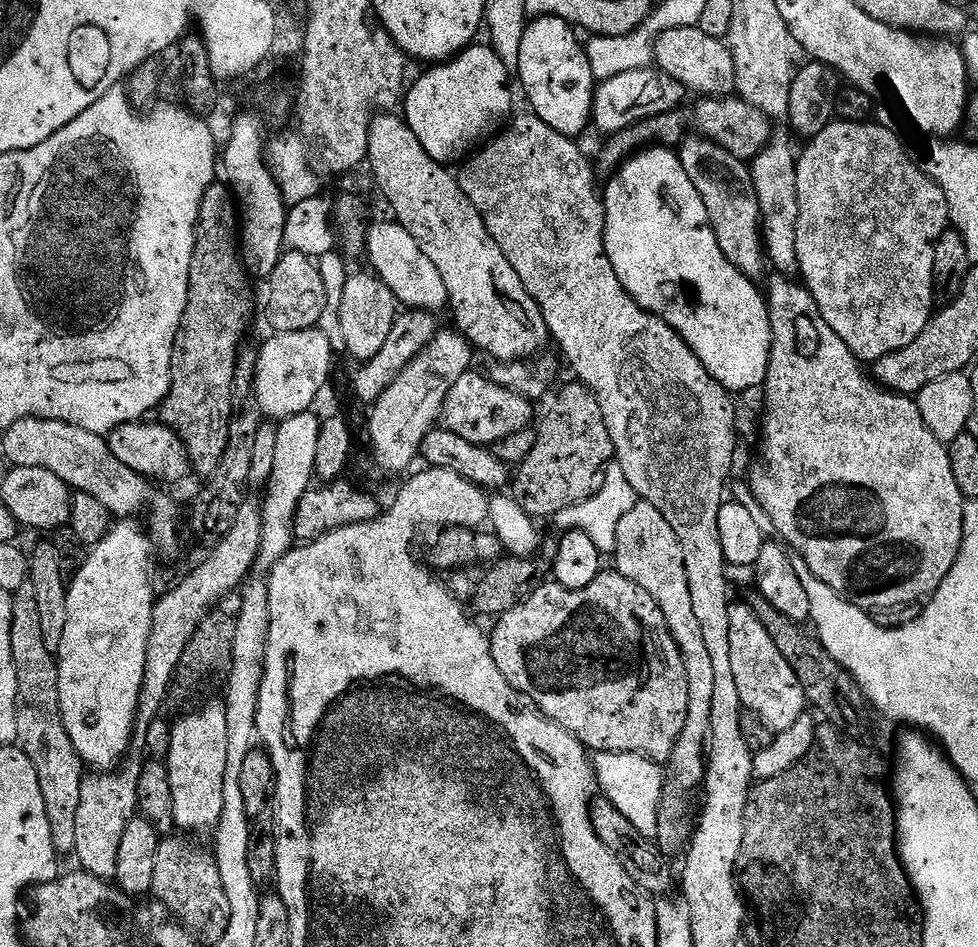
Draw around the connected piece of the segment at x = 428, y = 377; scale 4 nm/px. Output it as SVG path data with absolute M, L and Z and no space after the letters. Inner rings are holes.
M439 331L435 339L420 351L418 358L414 358L410 366L406 366L406 370L402 370L402 374L376 399L375 404L371 405L372 417L368 420L368 440L372 443L372 456L376 459L377 466L384 472L405 471L404 473L407 473L409 471L407 468L421 455L426 434L430 434L441 419L444 399L455 389L458 378L473 371L474 349L471 341L464 336L463 332L451 331Z

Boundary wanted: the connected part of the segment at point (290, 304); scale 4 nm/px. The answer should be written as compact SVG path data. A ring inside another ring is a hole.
M285 251L265 284L268 285L264 288L264 296L262 292L262 312L264 308L264 316L273 333L317 327L326 306L326 287L323 286L319 263L313 257Z

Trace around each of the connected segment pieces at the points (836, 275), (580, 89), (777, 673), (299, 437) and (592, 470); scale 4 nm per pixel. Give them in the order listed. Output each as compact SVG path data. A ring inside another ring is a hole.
M833 122L828 124L822 134L811 137L807 141L808 149L799 153L796 162L796 185L798 186L798 222L796 233L798 234L798 260L803 283L812 291L812 296L820 307L822 318L830 322L834 334L846 342L849 350L855 354L861 362L875 362L886 354L894 354L928 325L934 315L934 246L938 238L949 227L948 203L946 194L932 181L931 176L924 171L919 163L912 161L910 153L904 149L904 144L895 136L892 128L884 128L878 122L861 122L849 124L847 122Z
M537 16L529 19L514 72L520 75L520 84L528 95L531 115L563 136L580 138L590 128L598 81L591 72L586 47L578 44L572 26L562 18Z
M746 602L733 603L730 614L730 659L734 669L734 682L745 709L753 712L773 733L790 730L798 718L806 715L804 691L790 670L790 662L782 658L782 650L774 646L774 638Z
M309 410L294 414L279 421L276 428L278 443L274 453L274 474L266 488L268 497L262 500L262 546L256 559L256 568L264 574L271 572L273 566L292 551L296 540L296 511L302 498L314 484L314 458L318 458L318 436L322 423L321 417L316 417L314 413L315 411Z
M571 382L560 392L560 397L537 425L536 440L533 453L517 467L513 482L512 494L516 501L533 519L555 518L559 512L574 506L583 500L589 500L598 490L602 490L604 476L608 465L613 463L616 451L610 438L610 430L606 430L606 418L602 418L602 406L598 406L598 398L584 384Z

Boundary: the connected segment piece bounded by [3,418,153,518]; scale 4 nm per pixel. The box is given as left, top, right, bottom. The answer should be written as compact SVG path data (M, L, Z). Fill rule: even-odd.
M26 418L14 422L14 426L6 429L3 436L4 456L9 460L7 462L9 465L17 468L42 466L46 470L50 470L50 474L58 474L58 478L62 478L62 482L66 482L69 488L76 492L90 494L90 498L98 498L98 502L102 502L102 506L106 506L106 510L113 517L135 517L137 515L135 512L142 511L152 500L151 486L153 487L153 485L134 470L130 470L130 467L118 462L118 459L114 458L114 454L110 452L107 439L101 433L82 430L82 426L70 426L70 422Z

